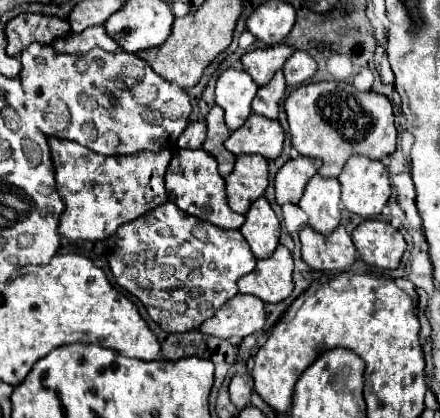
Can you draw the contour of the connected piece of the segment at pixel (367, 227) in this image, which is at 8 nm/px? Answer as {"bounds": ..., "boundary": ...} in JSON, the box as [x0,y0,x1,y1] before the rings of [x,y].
{"bounds":[352,220,406,270],"boundary":[[[364,220],[354,228],[352,240],[366,264],[388,270],[398,268],[400,258],[406,250],[402,234],[384,220]]]}

